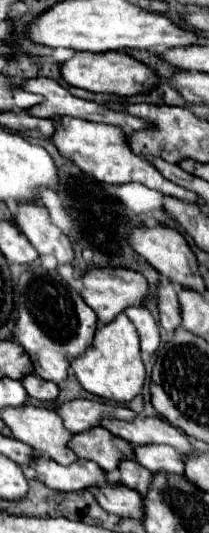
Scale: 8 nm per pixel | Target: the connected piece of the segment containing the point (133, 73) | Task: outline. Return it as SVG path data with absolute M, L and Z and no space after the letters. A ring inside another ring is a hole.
M76 52L70 60L66 60L60 68L62 78L70 84L70 86L78 86L90 92L106 92L106 94L118 94L118 96L132 96L138 92L148 92L150 88L154 88L156 84L156 76L152 74L152 70L148 66L144 66L142 62L134 60L128 54L120 54L120 52L102 52L102 54L94 54L94 52Z

